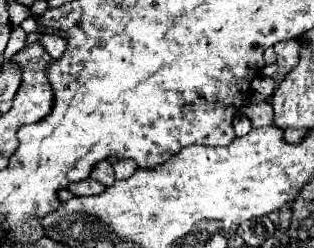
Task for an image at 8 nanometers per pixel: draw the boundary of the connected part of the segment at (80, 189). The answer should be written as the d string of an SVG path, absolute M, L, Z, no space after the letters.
M85 179L81 183L73 183L69 185L69 189L77 195L77 197L83 197L83 195L101 195L105 191L105 185L97 183L95 179Z

